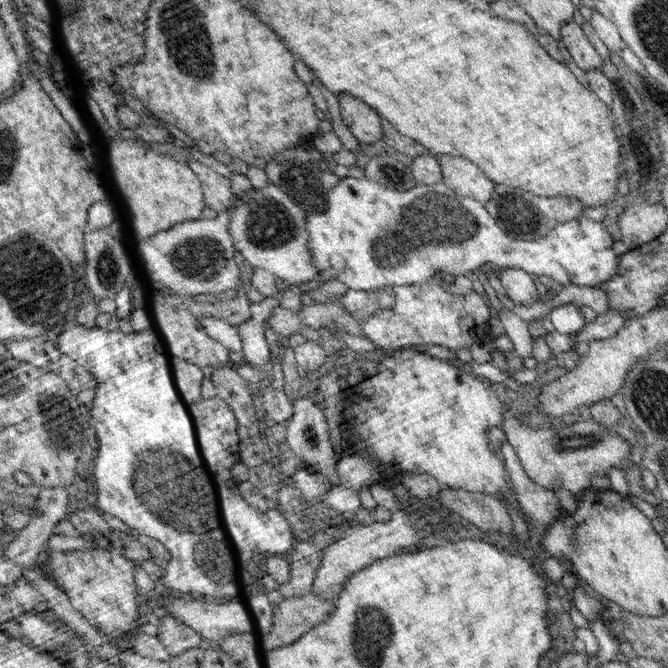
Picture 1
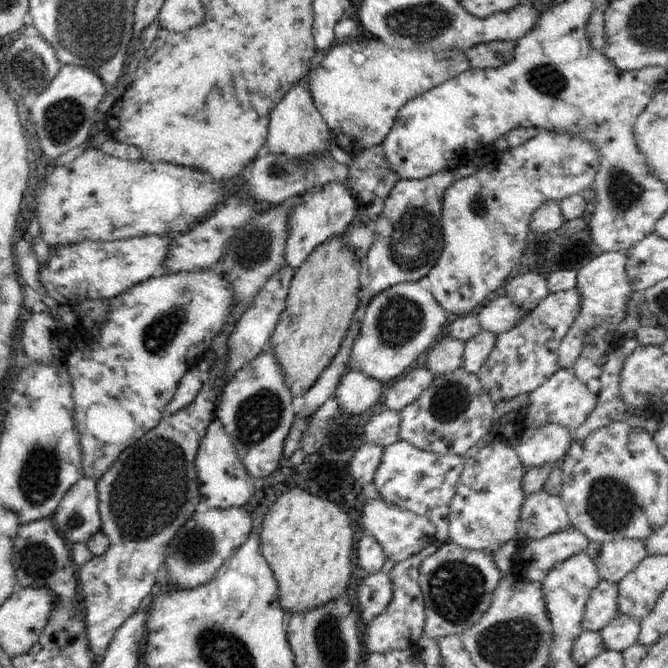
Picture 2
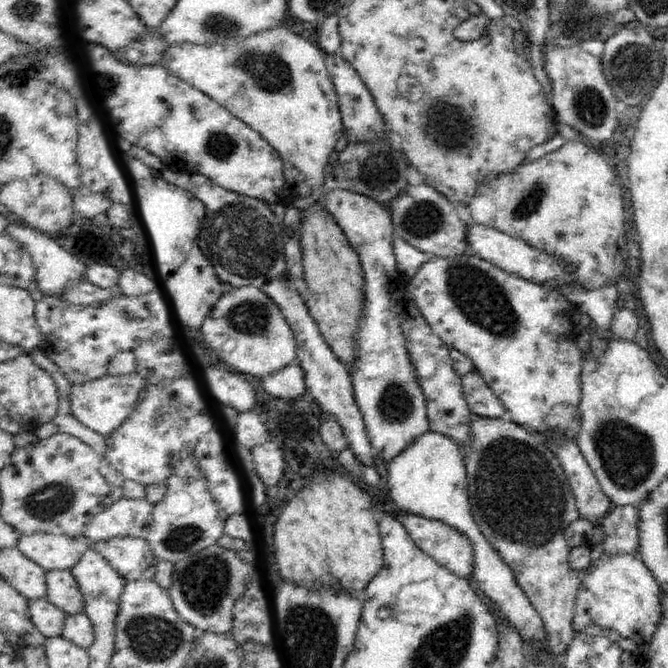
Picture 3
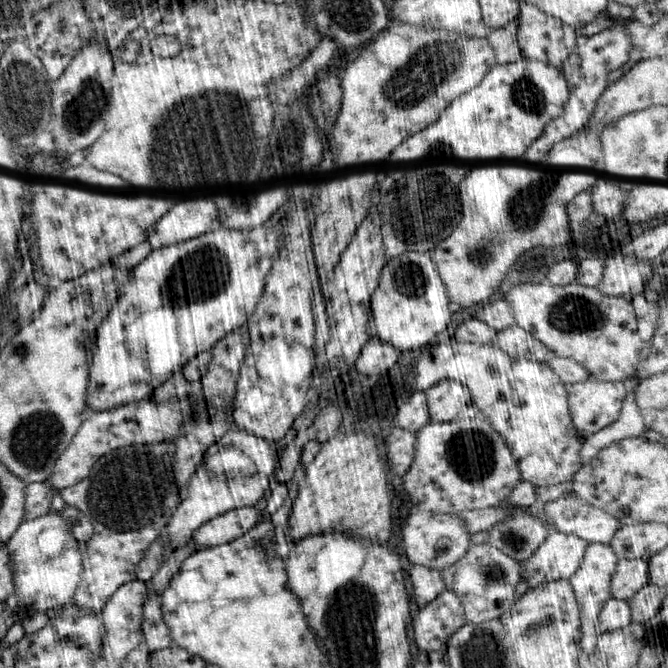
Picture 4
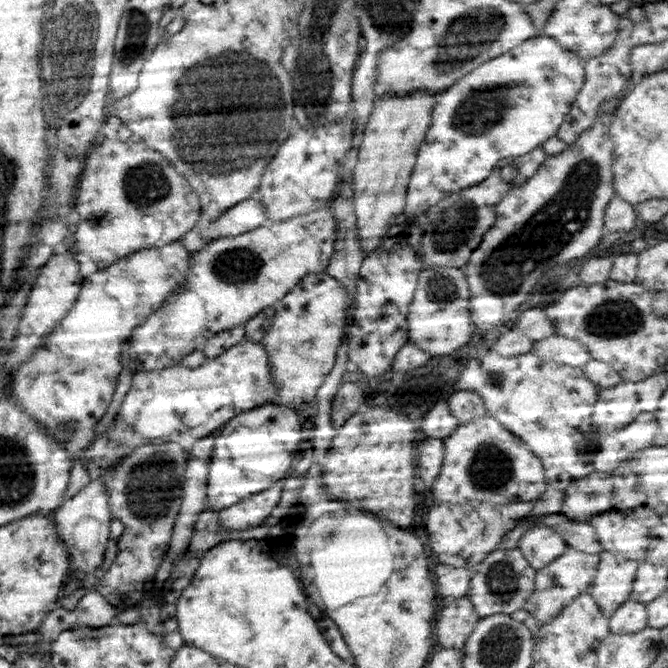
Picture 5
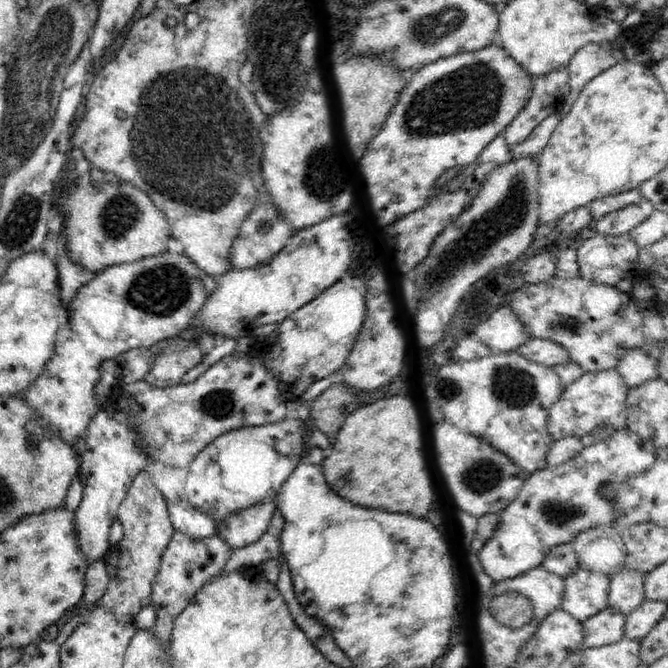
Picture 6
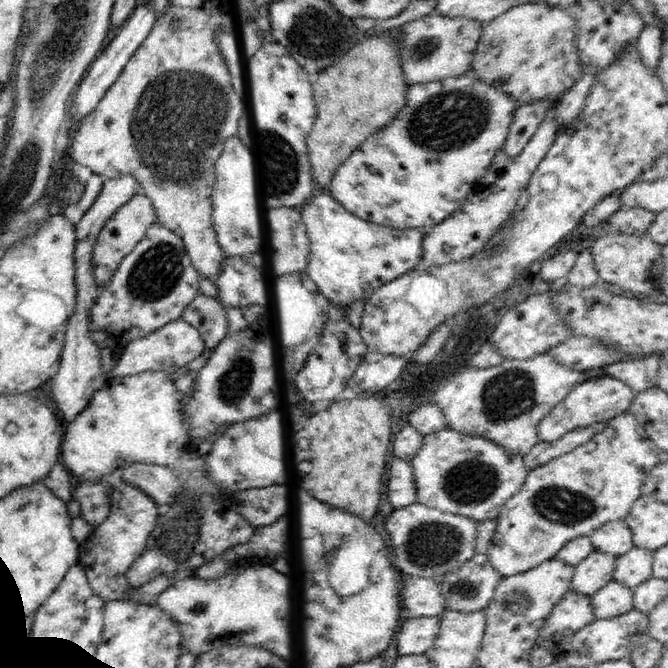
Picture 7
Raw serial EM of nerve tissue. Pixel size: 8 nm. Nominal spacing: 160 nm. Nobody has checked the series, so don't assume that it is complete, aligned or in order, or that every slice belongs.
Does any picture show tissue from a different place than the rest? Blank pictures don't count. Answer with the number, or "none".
1

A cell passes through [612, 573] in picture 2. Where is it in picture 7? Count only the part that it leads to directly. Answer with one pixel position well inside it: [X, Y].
[655, 524]

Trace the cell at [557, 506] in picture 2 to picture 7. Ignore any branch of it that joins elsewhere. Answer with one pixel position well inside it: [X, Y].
[614, 539]

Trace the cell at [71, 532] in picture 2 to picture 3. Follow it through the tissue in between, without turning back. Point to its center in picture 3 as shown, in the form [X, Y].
[591, 504]

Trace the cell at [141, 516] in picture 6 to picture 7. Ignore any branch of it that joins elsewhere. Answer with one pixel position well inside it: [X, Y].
[117, 543]

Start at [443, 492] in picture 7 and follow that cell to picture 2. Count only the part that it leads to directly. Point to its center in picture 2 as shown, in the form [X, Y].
[427, 484]

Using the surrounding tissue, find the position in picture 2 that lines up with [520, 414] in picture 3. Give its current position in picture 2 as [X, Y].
[146, 414]

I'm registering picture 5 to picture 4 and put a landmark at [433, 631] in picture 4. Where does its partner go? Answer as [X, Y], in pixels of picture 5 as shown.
[443, 630]

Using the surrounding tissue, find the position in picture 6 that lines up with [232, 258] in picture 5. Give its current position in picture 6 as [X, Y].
[231, 287]

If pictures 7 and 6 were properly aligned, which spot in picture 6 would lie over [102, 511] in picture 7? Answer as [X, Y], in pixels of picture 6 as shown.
[119, 517]

